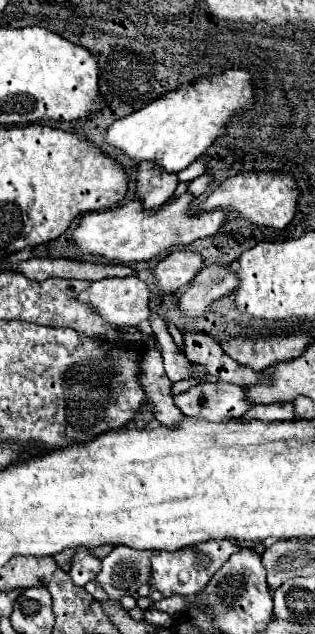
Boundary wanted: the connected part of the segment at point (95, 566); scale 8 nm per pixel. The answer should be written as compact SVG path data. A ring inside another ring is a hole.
M79 547L75 557L73 557L73 563L71 563L71 579L77 587L85 587L89 581L93 581L99 573L99 565L101 561L97 557L93 557L89 553L89 549L83 549Z

